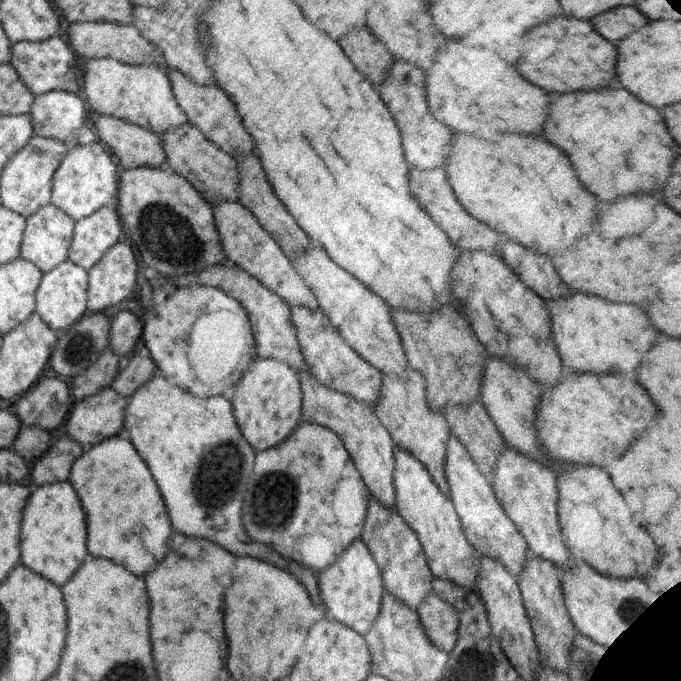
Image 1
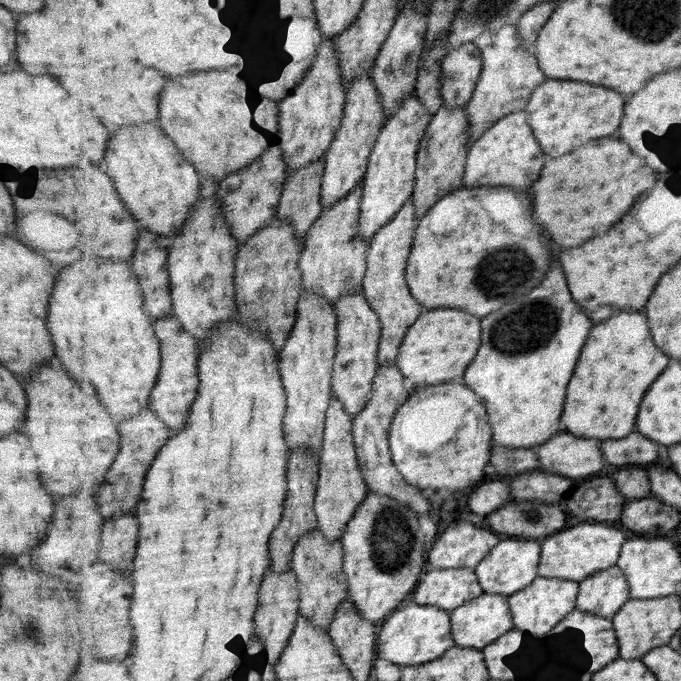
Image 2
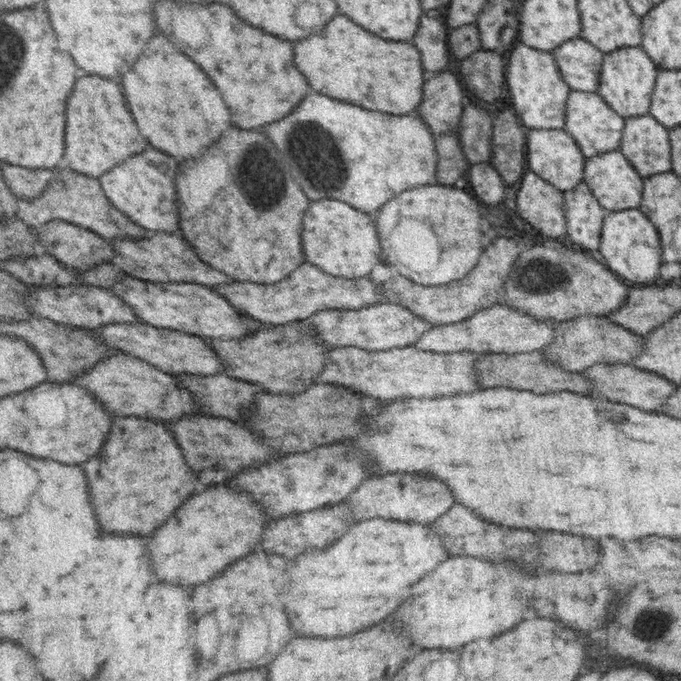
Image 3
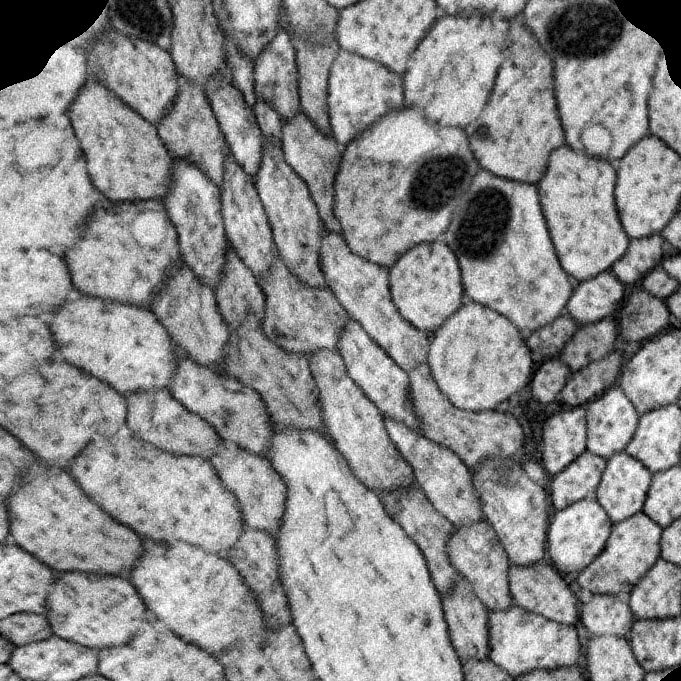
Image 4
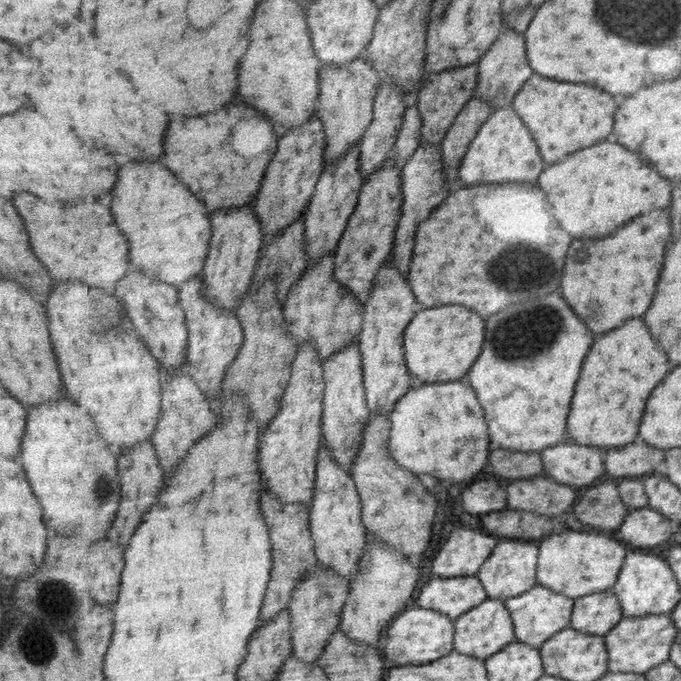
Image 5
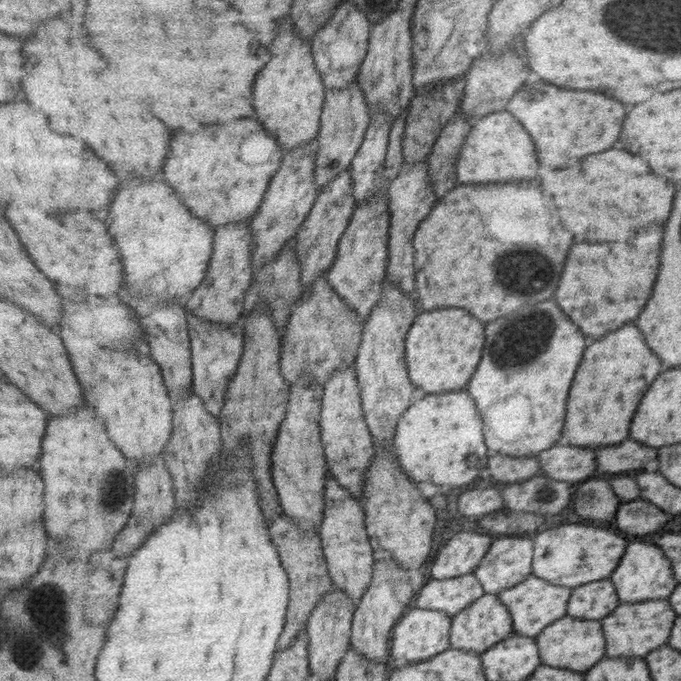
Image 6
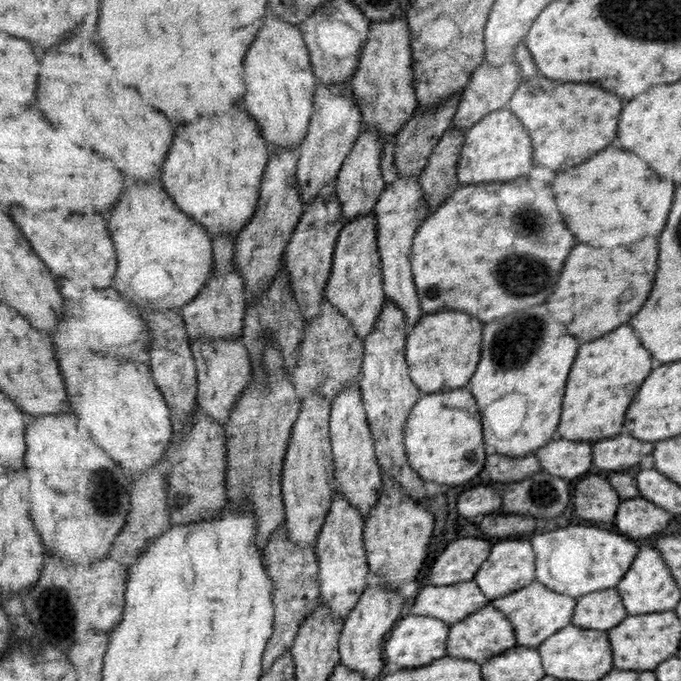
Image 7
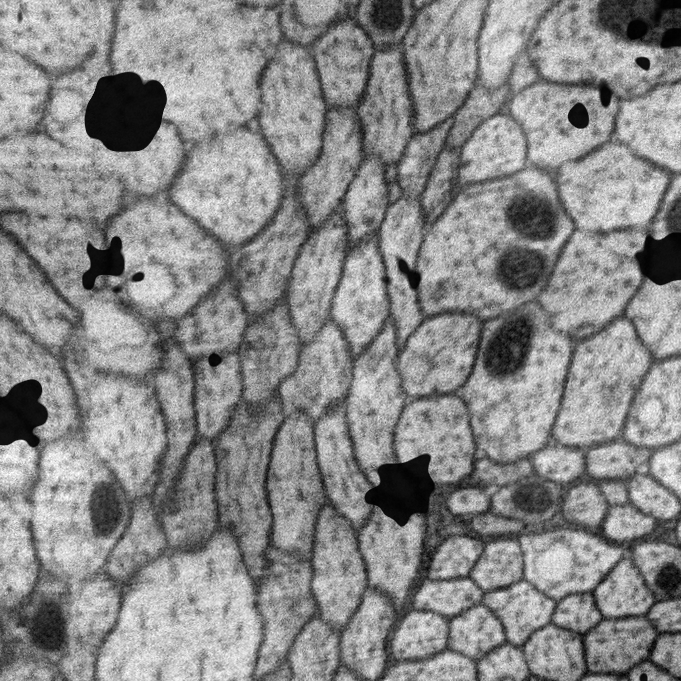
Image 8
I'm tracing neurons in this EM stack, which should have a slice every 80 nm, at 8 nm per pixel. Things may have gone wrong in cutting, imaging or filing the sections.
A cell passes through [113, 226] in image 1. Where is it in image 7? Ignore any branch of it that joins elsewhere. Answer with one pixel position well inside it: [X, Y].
[453, 604]

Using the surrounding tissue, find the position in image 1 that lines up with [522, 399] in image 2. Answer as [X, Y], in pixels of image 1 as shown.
[169, 424]

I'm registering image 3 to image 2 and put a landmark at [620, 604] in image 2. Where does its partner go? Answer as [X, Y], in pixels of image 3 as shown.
[584, 44]

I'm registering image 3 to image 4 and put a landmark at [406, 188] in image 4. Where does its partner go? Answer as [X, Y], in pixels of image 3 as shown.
[247, 203]

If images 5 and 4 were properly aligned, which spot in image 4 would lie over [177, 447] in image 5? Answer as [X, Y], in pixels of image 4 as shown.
[281, 523]

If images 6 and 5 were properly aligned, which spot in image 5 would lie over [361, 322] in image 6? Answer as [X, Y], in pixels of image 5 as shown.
[360, 318]

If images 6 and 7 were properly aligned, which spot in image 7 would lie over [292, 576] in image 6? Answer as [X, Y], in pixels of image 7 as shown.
[284, 578]

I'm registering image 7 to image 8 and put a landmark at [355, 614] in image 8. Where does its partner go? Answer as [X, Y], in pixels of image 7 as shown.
[353, 621]

